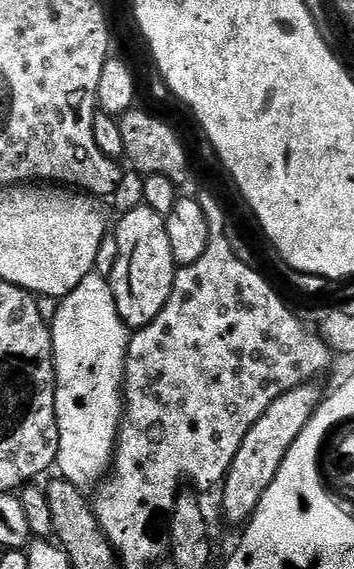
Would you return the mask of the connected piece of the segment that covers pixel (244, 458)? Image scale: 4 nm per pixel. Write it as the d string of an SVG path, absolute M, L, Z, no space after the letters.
M311 382L302 384L296 390L288 390L288 394L276 398L276 402L272 402L272 406L264 410L256 426L252 426L252 430L244 434L244 442L240 450L236 450L236 458L232 458L232 466L220 485L222 512L228 523L245 525L256 506L260 506L260 498L264 490L272 486L272 478L276 478L288 450L292 450L292 442L300 438L300 430L308 426L312 414L324 399L324 392L321 392L318 386L317 383Z

